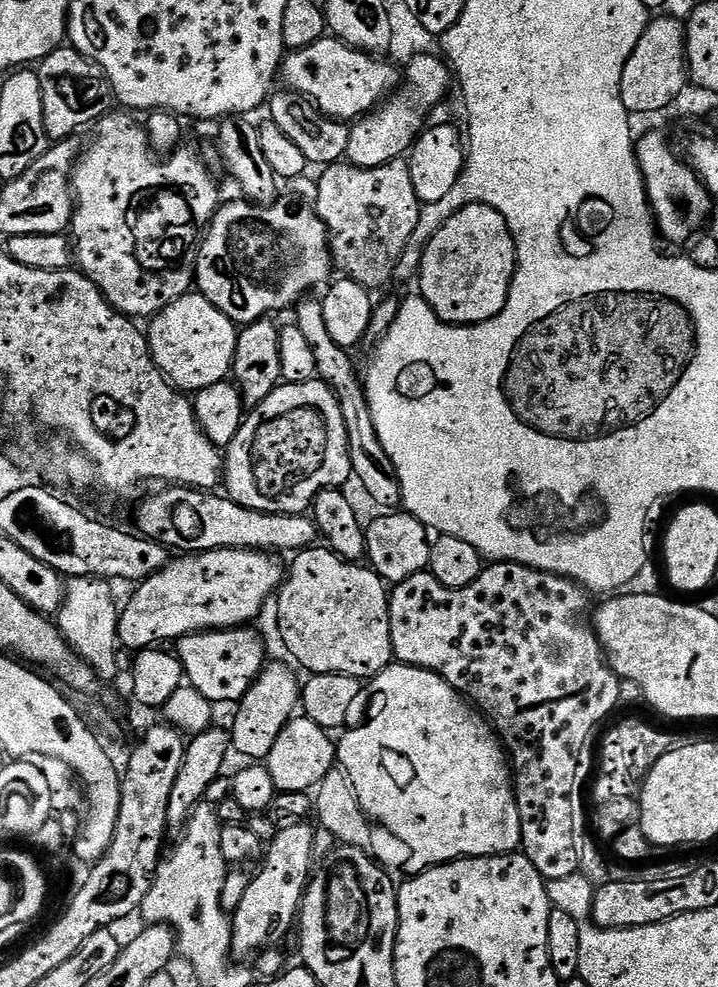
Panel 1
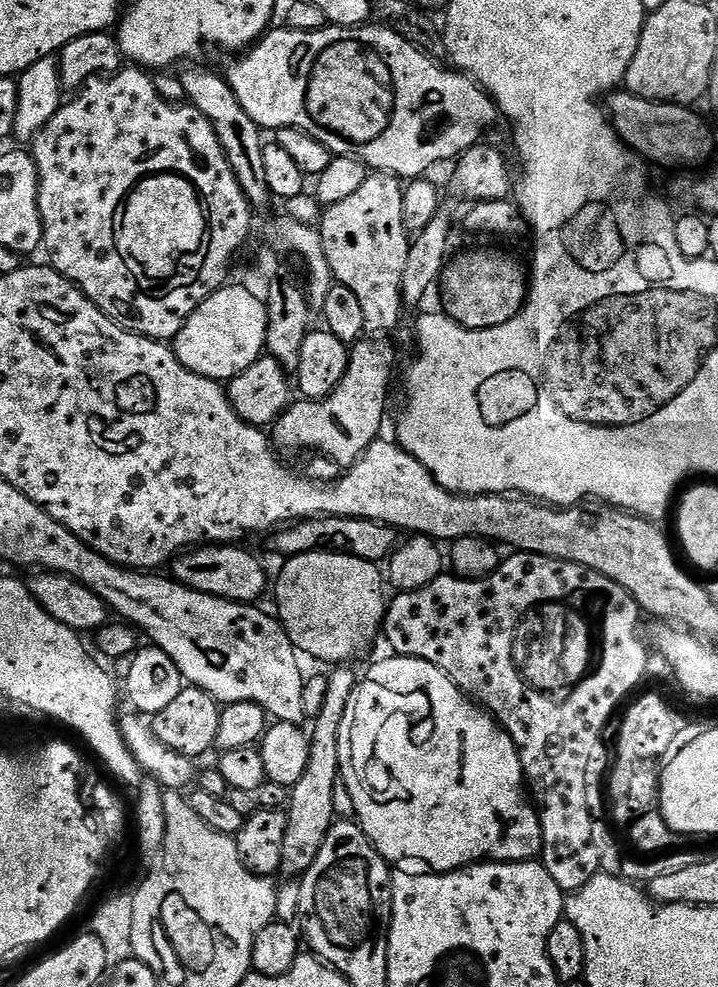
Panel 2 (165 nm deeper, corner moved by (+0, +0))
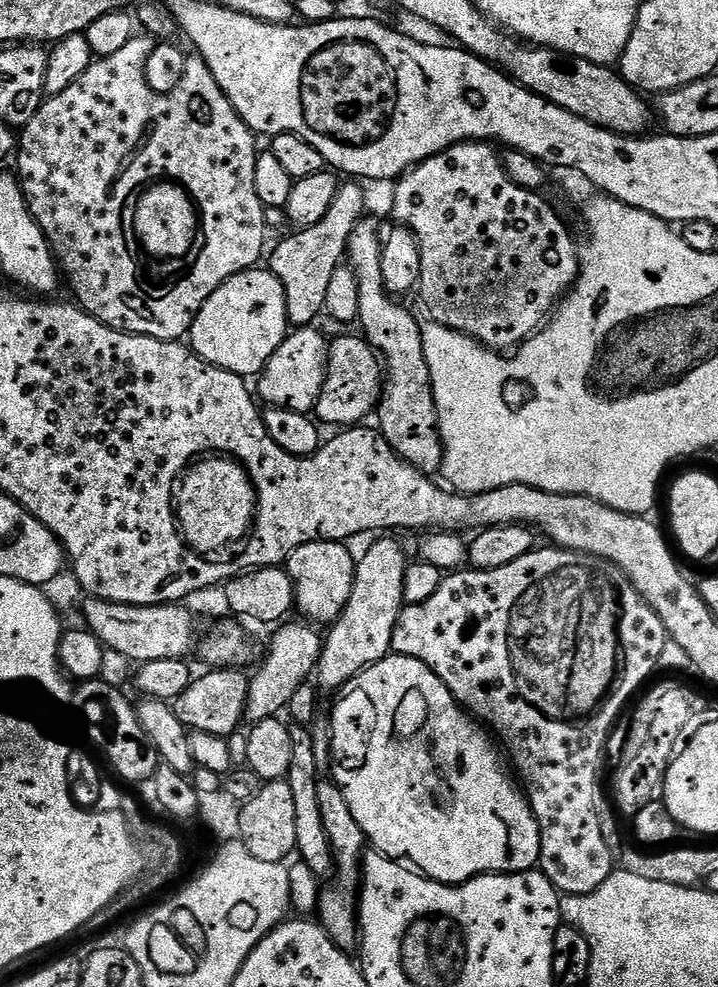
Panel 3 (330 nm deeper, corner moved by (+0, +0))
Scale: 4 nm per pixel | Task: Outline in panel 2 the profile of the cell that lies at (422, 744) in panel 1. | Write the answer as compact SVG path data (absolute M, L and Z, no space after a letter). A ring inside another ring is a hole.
M392 654L389 657L389 660L378 661L357 683L354 694L350 694L350 702L346 702L346 714L342 718L340 731L340 780L349 790L355 819L366 838L375 846L383 860L421 860L424 864L430 864L431 871L436 874L454 872L481 862L517 864L523 860L536 860L544 850L540 816L526 791L520 749L512 741L510 734L483 708L469 700L461 688L450 682L445 672L438 670L438 666L409 656Z

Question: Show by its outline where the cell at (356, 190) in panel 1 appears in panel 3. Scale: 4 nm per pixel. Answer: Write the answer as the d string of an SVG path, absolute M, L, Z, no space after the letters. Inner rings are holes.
M365 218L358 222L358 226L354 226L354 234L350 234L348 239L348 251L346 253L347 263L350 265L352 272L357 278L358 286L358 308L360 310L358 327L365 340L376 349L386 373L386 379L384 381L384 392L380 395L380 402L378 405L378 417L380 416L380 425L378 425L378 431L380 435L386 438L386 442L392 447L393 452L400 457L404 463L409 464L411 468L416 468L419 472L425 474L436 474L443 469L444 466L444 443L440 437L440 427L438 426L438 414L436 413L436 403L434 402L434 390L432 389L432 379L430 378L430 366L426 366L426 350L422 346L422 334L420 333L420 320L417 317L412 317L406 309L403 308L403 303L398 302L397 297L391 295L386 290L386 286L382 282L382 232L380 236L381 226L375 219Z

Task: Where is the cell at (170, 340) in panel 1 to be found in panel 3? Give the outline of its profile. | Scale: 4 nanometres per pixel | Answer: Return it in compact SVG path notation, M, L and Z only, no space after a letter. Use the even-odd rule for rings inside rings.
M257 266L232 276L196 313L190 333L190 347L205 364L213 364L245 378L259 377L266 362L282 346L290 331L286 294L280 279Z

